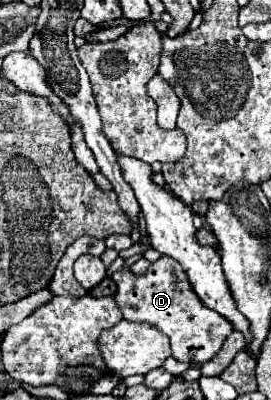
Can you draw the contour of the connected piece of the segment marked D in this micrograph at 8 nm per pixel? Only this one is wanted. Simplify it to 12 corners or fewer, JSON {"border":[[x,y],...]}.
{"border":[[161,256],[113,272],[129,322],[171,340],[179,362],[209,362],[233,326]]}

